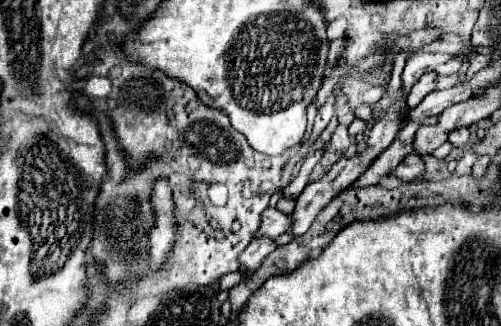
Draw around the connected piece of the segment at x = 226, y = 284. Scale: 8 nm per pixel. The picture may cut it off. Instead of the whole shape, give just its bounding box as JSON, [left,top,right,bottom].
[219,271,248,291]

